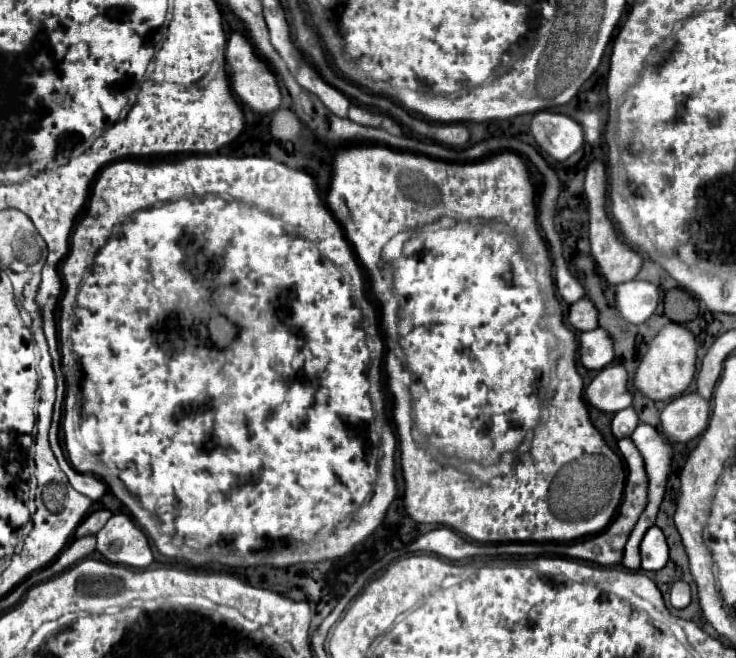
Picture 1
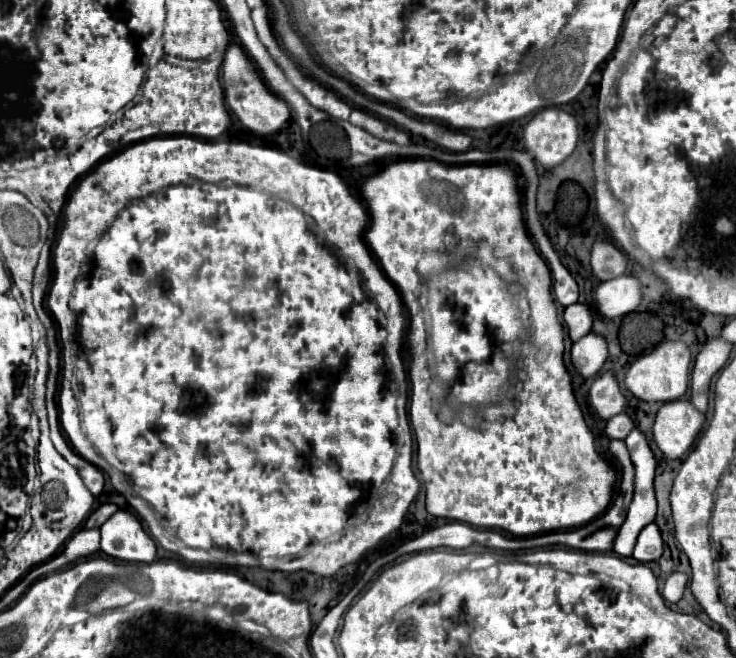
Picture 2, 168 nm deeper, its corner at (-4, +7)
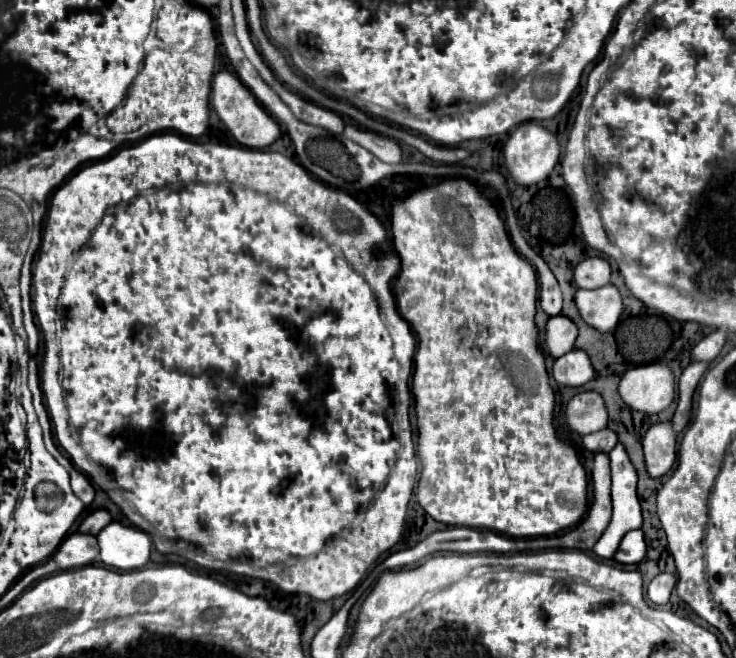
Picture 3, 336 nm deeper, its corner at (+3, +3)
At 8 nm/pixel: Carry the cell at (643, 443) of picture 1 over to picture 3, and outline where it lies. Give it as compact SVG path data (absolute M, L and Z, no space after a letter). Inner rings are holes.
M620 443L608 453L608 457L610 457L610 473L612 473L612 519L610 519L610 525L606 527L606 531L602 533L600 541L592 549L602 559L612 559L614 553L616 553L616 547L618 547L620 539L628 531L642 527L642 511L640 511L638 495L636 495L636 481L638 481L636 469L630 463L628 453L626 453L626 449Z

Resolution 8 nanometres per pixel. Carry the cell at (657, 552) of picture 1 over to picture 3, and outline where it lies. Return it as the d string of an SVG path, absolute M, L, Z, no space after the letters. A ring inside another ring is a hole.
M634 529L634 531L628 531L620 545L618 545L618 551L614 553L614 559L622 565L628 565L628 563L640 563L646 555L646 543L644 543L644 533L640 529Z

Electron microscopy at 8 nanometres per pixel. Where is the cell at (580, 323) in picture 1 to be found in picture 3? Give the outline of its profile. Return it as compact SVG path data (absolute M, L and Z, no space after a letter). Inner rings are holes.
M562 315L550 317L546 323L546 335L544 335L544 345L548 349L548 353L558 359L564 353L574 349L574 341L578 335L578 327Z

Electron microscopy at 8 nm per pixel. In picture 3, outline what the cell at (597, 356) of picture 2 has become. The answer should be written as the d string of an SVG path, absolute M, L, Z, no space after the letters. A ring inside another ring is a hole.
M574 349L554 361L552 377L566 387L582 387L594 377L594 369L586 351Z

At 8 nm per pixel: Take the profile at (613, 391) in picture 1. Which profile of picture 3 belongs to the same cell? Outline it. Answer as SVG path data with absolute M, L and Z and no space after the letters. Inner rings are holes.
M596 391L576 393L566 405L566 425L578 435L588 435L608 425L608 409Z

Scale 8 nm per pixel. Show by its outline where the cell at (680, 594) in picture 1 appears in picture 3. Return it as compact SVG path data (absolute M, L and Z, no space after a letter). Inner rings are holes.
M658 573L648 585L648 599L654 605L664 605L670 599L670 593L676 585L676 577L670 573Z

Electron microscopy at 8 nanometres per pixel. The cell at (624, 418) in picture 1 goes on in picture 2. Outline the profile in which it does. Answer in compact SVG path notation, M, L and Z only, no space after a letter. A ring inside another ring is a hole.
M623 411L623 413L619 413L607 421L605 433L609 439L625 439L633 427L635 427L633 419Z

